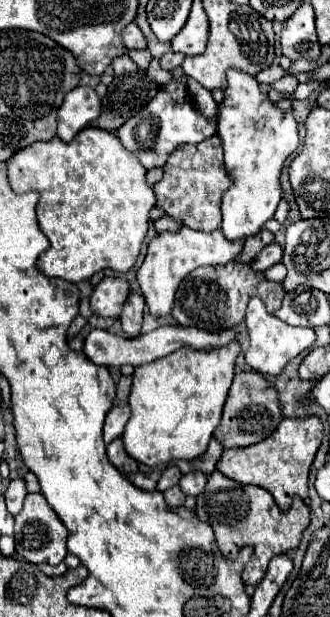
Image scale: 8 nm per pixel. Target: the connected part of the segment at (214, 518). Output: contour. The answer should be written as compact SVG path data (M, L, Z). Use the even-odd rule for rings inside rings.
M219 471L209 475L205 491L201 495L197 495L195 511L197 511L199 519L207 521L213 527L219 549L228 559L236 558L241 547L253 545L255 551L251 555L251 561L243 569L243 581L247 585L249 583L257 585L263 579L271 557L287 553L299 545L301 533L305 531L305 527L309 525L309 519L311 519L309 509L301 497L295 497L289 511L281 511L275 505L269 491L265 491L261 487L253 487L253 485L235 483L233 479L225 477Z

